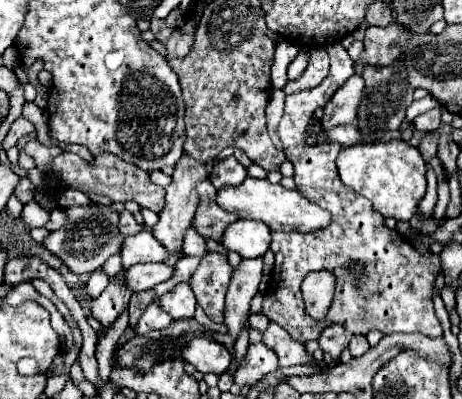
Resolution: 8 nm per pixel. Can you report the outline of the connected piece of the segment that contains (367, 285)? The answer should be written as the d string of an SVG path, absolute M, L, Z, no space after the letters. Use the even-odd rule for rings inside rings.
M340 43L328 45L328 54L330 56L328 77L313 89L304 89L304 91L298 91L298 93L286 97L284 115L282 115L282 121L276 129L276 135L280 137L280 141L284 145L284 153L286 153L288 161L292 161L292 165L294 165L296 189L306 199L312 199L322 209L330 211L332 223L326 229L310 233L300 233L296 230L272 233L270 249L276 255L276 265L272 269L272 283L268 285L268 291L264 293L262 313L270 321L284 327L290 333L290 337L294 341L300 341L300 343L306 343L310 339L318 339L320 329L330 325L330 323L338 323L354 335L368 335L368 331L378 329L384 335L390 335L390 333L422 333L422 335L428 335L428 337L438 337L438 335L442 335L442 325L440 325L438 317L434 315L432 283L434 283L434 279L440 271L440 259L432 253L422 255L418 249L414 249L408 243L408 239L402 239L394 229L388 229L384 225L384 217L374 211L370 199L360 197L358 193L344 187L344 183L340 183L338 169L336 169L336 157L338 157L340 145L336 143L308 145L306 143L308 123L314 117L314 111L318 107L324 107L326 101L330 101L334 93L342 87L342 81L348 81L354 75L354 63ZM322 269L332 271L336 275L336 293L334 293L332 305L328 309L328 315L322 321L316 321L306 313L300 285L310 271L322 271Z

